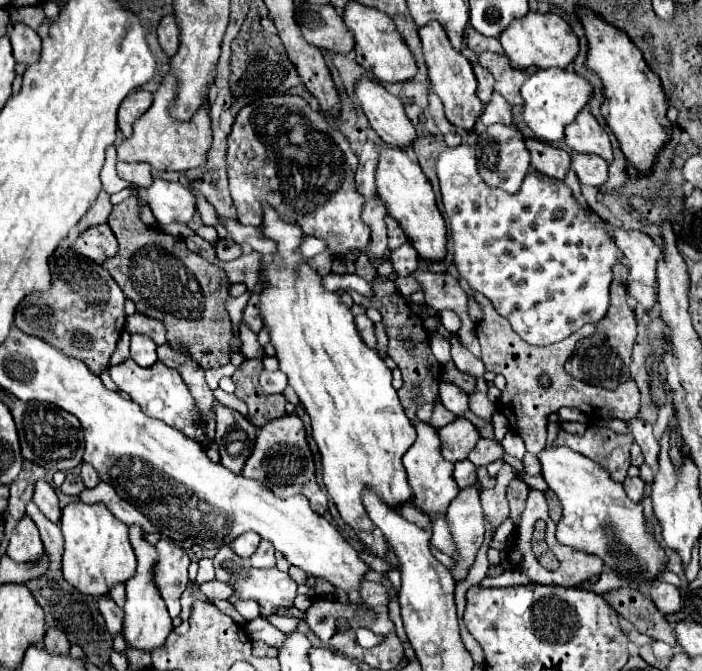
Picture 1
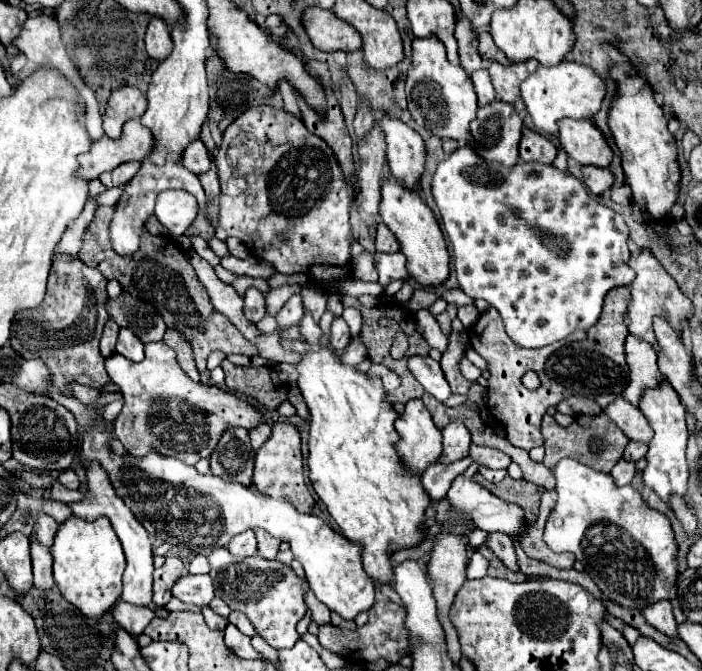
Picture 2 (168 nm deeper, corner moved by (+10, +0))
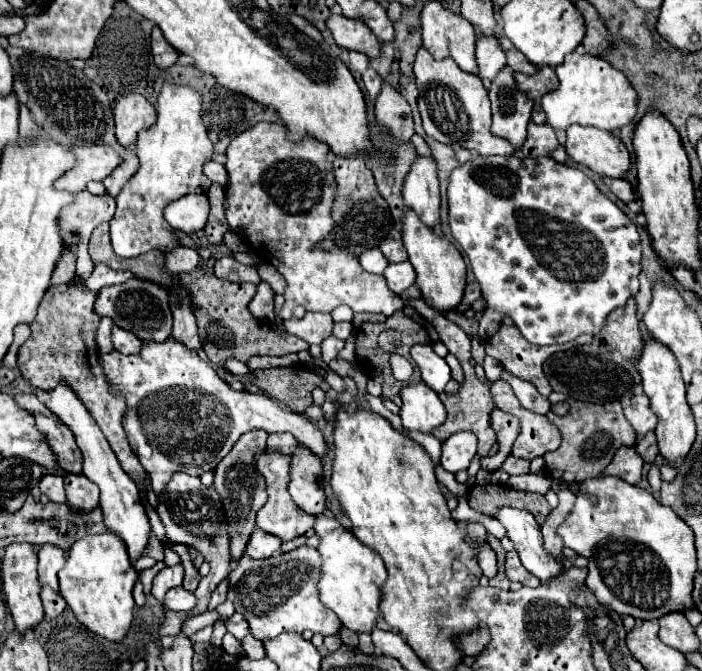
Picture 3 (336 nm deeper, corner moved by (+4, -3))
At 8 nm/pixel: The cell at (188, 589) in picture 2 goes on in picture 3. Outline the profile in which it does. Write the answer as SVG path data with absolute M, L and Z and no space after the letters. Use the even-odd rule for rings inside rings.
M183 586L171 588L163 600L163 606L173 612L189 612L195 606L197 598L193 592L187 592Z

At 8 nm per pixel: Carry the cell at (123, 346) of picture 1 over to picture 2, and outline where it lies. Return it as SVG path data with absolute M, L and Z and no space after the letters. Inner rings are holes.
M107 321L107 323L105 323L103 337L101 337L101 355L103 355L103 357L109 357L109 355L115 353L117 333L119 333L119 327L113 325L113 321Z

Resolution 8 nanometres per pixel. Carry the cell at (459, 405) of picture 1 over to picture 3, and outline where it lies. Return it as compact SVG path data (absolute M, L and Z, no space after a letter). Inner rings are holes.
M415 344L415 346L411 346L411 358L419 366L421 378L435 392L443 392L445 390L445 384L451 380L449 366L447 366L447 362L443 358L439 358L433 352L433 346L431 344Z

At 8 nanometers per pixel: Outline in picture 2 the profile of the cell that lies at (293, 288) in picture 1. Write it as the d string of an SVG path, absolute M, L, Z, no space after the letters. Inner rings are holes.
M309 311L303 313L301 321L297 323L303 341L307 343L309 351L301 355L301 361L295 363L295 371L299 373L297 387L307 403L309 409L309 479L325 503L327 511L339 525L341 533L361 545L361 561L365 571L373 581L391 583L393 581L393 563L389 561L391 553L403 547L415 547L423 537L423 521L425 509L429 505L429 497L421 487L417 477L407 477L401 461L397 459L397 451L393 445L397 443L397 431L393 427L395 419L399 417L393 405L387 401L387 393L381 385L379 377L369 377L367 373L357 371L355 367L343 365L343 361L335 355L331 345L323 345L323 329Z

